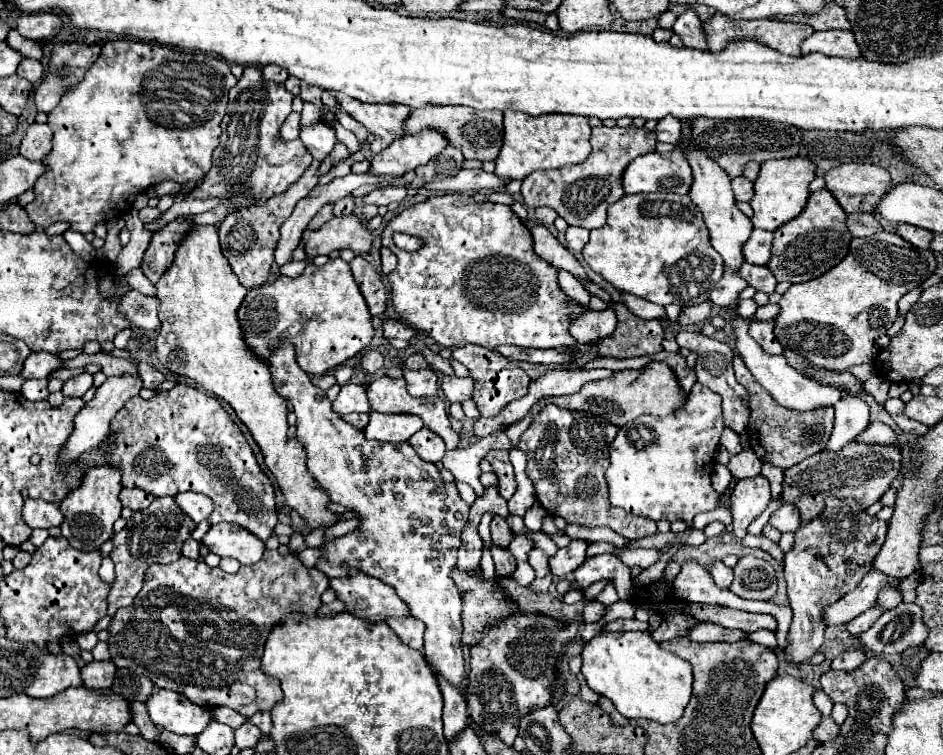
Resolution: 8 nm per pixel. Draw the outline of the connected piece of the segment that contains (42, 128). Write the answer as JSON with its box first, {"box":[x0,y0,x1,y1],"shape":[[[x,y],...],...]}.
{"box":[20,123,52,161],"shape":[[[32,123],[20,143],[20,155],[30,161],[40,161],[52,147],[52,131],[48,125]]]}

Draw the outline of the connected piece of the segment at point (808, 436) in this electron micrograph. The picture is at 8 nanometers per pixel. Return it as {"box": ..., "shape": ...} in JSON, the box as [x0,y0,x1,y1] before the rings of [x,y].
{"box":[732,355,834,469],"shape":[[[740,355],[734,357],[732,367],[734,367],[738,383],[744,385],[750,393],[750,411],[752,411],[752,415],[750,415],[750,423],[748,423],[746,433],[748,433],[750,447],[754,449],[754,453],[762,461],[778,465],[782,469],[788,469],[788,467],[804,461],[806,457],[810,457],[814,453],[820,453],[826,447],[826,441],[828,441],[828,437],[832,433],[832,427],[834,427],[834,409],[832,407],[814,409],[814,411],[806,411],[806,413],[784,409],[782,405],[778,405],[770,397],[770,393],[764,391],[762,385],[758,385],[754,381],[752,373],[748,371],[748,367],[744,365]]]}

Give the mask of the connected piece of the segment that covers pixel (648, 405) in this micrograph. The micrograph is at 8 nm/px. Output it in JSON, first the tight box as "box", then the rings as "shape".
{"box":[504,361,684,447],"shape":[[[650,361],[646,367],[642,369],[626,369],[626,371],[618,371],[614,373],[614,377],[610,379],[600,379],[600,381],[588,381],[582,385],[582,389],[574,395],[562,395],[562,397],[544,397],[540,401],[536,401],[530,409],[530,413],[520,419],[518,423],[512,423],[504,429],[504,433],[510,439],[512,447],[518,447],[520,435],[528,429],[528,425],[532,425],[534,417],[546,407],[546,405],[556,405],[560,409],[568,409],[568,411],[584,411],[584,413],[592,413],[598,417],[604,417],[608,423],[616,425],[616,427],[624,427],[626,423],[630,423],[632,419],[640,417],[640,415],[658,415],[664,417],[668,413],[672,413],[674,409],[684,405],[684,395],[682,389],[676,381],[676,375],[672,373],[672,369],[666,363],[658,363],[658,361]]]}

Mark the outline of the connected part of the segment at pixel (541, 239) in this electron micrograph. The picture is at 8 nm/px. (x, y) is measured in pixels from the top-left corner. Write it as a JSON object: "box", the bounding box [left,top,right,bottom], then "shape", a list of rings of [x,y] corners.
{"box":[524,221,588,279],"shape":[[[526,221],[524,225],[530,229],[530,233],[534,237],[534,251],[544,261],[548,261],[554,267],[570,271],[578,279],[588,279],[586,273],[584,273],[584,269],[582,269],[582,265],[576,261],[576,257],[566,247],[562,247],[558,243],[558,239],[544,225],[538,225],[534,221]]]}

